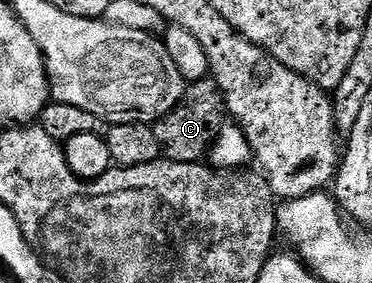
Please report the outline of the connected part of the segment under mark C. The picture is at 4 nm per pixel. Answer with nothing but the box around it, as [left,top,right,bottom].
[154,81,228,163]

